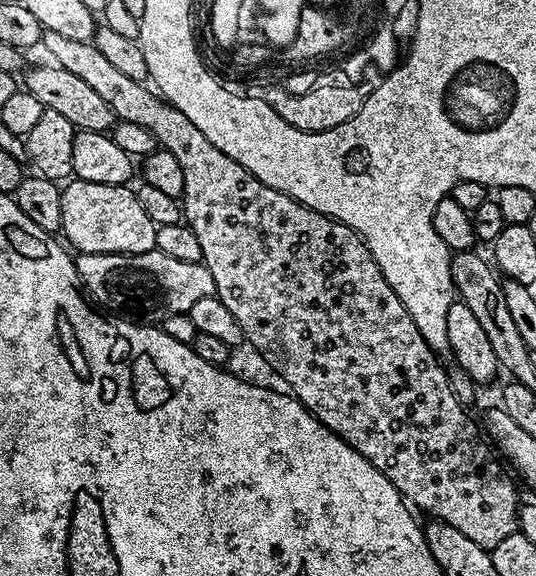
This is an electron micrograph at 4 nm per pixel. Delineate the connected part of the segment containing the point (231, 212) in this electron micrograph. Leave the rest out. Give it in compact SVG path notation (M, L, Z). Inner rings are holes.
M45 33L43 37L44 47L53 56L50 58L61 68L71 71L71 75L79 75L79 79L83 79L92 89L99 91L100 97L107 103L107 107L111 107L113 116L117 121L139 123L147 131L151 131L151 135L157 140L160 148L169 149L171 155L175 155L175 159L179 161L179 167L183 169L183 191L179 198L183 217L189 229L195 231L195 239L199 239L201 261L209 268L215 279L215 287L217 288L215 296L223 303L223 307L227 307L227 311L231 311L231 315L235 315L235 323L239 323L245 341L257 348L263 357L271 363L272 367L275 367L280 375L287 379L291 385L292 396L296 397L314 417L318 417L332 433L338 433L352 449L359 451L359 455L363 455L363 459L370 461L401 492L401 496L414 510L420 511L422 509L423 512L430 513L428 515L430 518L455 527L455 531L463 531L463 535L467 535L467 539L472 539L474 543L479 543L479 547L490 551L499 543L503 543L503 539L507 539L507 535L518 532L517 510L519 500L517 501L517 489L513 486L512 479L501 470L502 462L495 456L494 450L491 448L490 442L483 436L478 422L476 420L473 422L469 418L470 410L459 403L459 399L449 382L446 366L443 367L437 362L440 361L438 354L433 352L430 345L423 339L423 335L419 335L419 327L415 327L415 323L411 319L407 307L403 307L399 295L395 295L395 291L391 291L391 283L387 283L387 279L383 279L383 271L379 271L379 267L375 263L371 251L365 246L363 238L354 233L351 227L339 223L334 217L328 217L319 211L309 209L306 205L294 201L292 197L267 187L267 183L255 179L255 175L251 175L251 171L247 171L242 165L235 163L235 159L231 159L231 155L223 155L223 151L219 151L219 147L215 147L211 143L211 139L207 139L207 135L203 135L203 131L199 131L199 127L195 127L195 123L191 123L191 119L187 119L187 115L183 115L183 111L179 111L174 105L158 96L148 84L130 79L127 75L122 75L120 71L115 71L115 67L111 67L109 60L104 55L99 55L97 48L90 42L66 39L65 36L54 33Z

